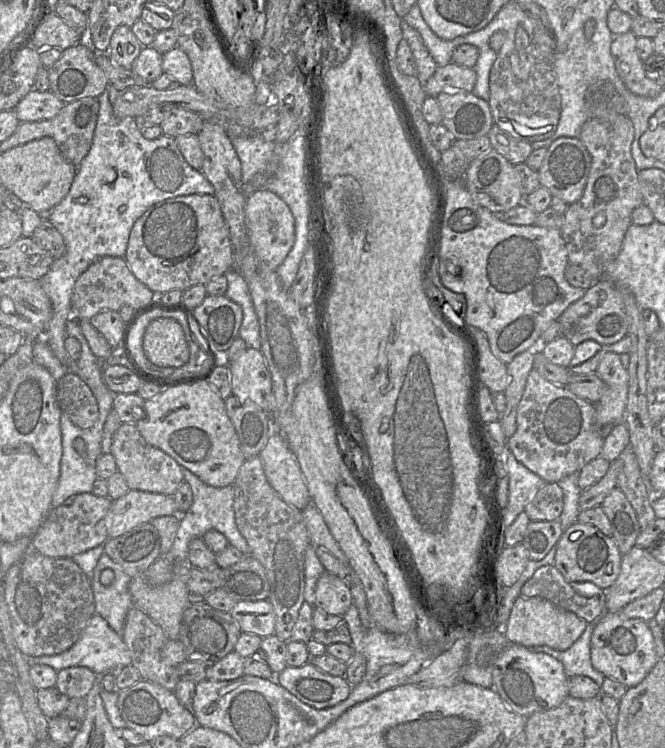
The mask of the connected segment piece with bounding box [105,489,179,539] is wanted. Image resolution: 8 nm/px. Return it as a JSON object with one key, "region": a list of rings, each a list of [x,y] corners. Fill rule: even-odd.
{"region":[[[130,489],[112,501],[105,521],[108,539],[121,536],[155,517],[173,514],[179,514],[173,496]]]}

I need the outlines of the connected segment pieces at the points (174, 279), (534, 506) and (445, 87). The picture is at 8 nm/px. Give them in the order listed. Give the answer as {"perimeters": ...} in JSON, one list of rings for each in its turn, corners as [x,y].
{"perimeters":[[[[190,194],[158,202],[133,225],[124,255],[134,276],[154,293],[185,291],[226,273],[234,267],[234,249],[229,230],[214,195]]],[[[545,483],[524,508],[530,521],[559,520],[563,509],[563,491],[557,483]]],[[[454,62],[444,67],[437,67],[435,73],[424,86],[427,96],[436,97],[439,93],[451,90],[472,92],[476,83],[476,72]]]]}

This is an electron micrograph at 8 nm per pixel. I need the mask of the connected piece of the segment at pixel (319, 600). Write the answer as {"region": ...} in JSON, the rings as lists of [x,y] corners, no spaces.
{"region":[[[324,572],[316,583],[314,608],[330,615],[343,616],[351,605],[352,594],[348,583]]]}

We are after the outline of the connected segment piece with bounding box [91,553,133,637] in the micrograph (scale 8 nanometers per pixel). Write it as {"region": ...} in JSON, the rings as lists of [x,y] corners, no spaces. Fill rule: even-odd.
{"region":[[[103,553],[98,560],[91,579],[96,614],[102,616],[121,637],[127,612],[133,606],[129,591],[130,580],[131,577],[106,553]],[[108,568],[114,571],[115,578],[110,586],[104,586],[100,582],[100,575]]]}

